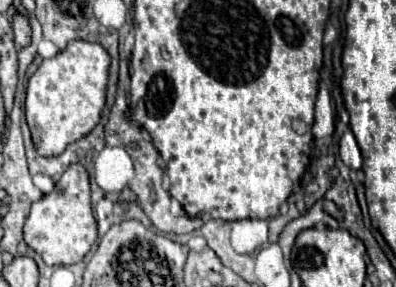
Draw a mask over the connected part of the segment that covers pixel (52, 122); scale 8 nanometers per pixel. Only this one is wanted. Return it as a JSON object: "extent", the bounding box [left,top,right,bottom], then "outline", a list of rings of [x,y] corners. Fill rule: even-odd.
{"extent":[25,40,111,156],"outline":[[[73,40],[63,52],[41,62],[29,78],[25,114],[35,150],[41,156],[59,156],[69,144],[87,136],[101,120],[109,82],[111,56],[101,44]]]}

